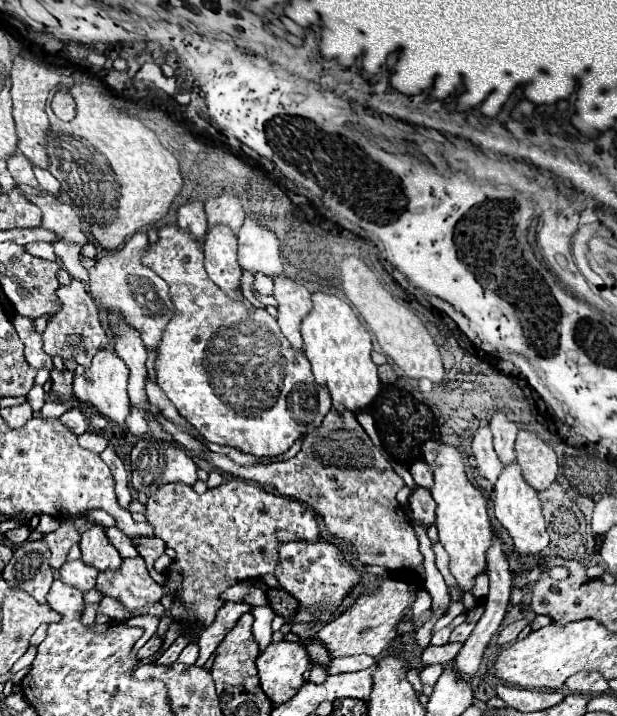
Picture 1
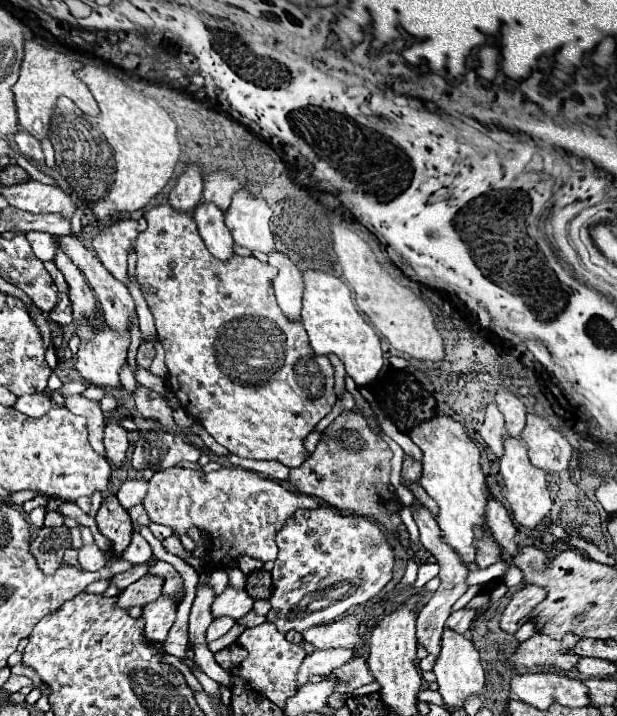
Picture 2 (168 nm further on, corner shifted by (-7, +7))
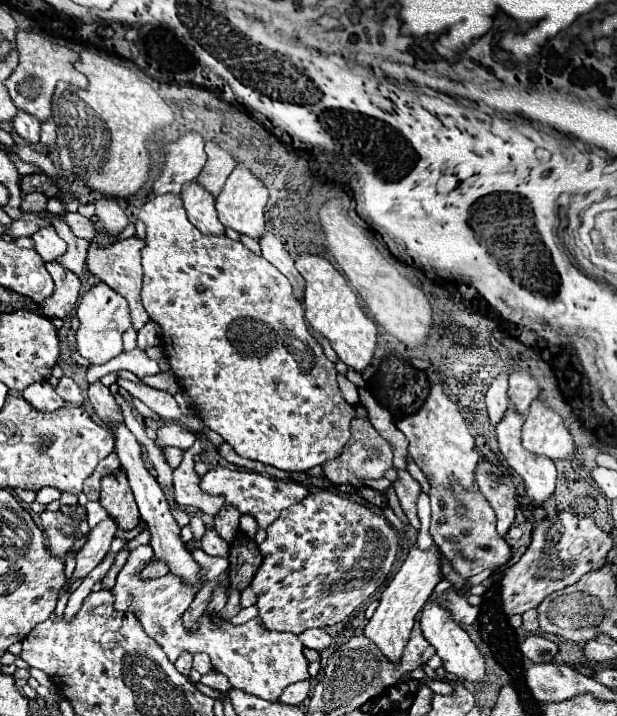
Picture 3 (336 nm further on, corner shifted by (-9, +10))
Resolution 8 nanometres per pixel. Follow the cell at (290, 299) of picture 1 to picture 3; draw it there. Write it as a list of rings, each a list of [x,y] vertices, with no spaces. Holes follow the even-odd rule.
[[[266,232],[266,234],[260,238],[260,248],[262,248],[262,256],[264,256],[270,264],[274,264],[274,266],[290,280],[290,284],[292,284],[292,288],[294,288],[294,296],[296,296],[298,300],[302,300],[302,298],[304,298],[306,282],[304,282],[304,278],[298,274],[298,270],[296,270],[296,266],[294,266],[294,260],[292,260],[292,256],[286,252],[284,244],[282,244],[274,234]]]

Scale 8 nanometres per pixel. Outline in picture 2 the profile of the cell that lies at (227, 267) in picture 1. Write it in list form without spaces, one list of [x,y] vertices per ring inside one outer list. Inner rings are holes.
[[[200,203],[194,213],[192,213],[198,233],[204,241],[204,245],[218,257],[218,259],[228,259],[234,255],[232,245],[234,239],[228,231],[228,227],[224,225],[224,217],[222,211],[214,205],[214,203]]]

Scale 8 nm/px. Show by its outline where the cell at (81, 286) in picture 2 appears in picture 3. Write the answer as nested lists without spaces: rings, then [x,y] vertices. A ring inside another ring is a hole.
[[[54,220],[54,228],[56,228],[58,236],[68,244],[66,254],[62,254],[62,258],[56,258],[56,262],[60,266],[68,268],[70,272],[78,274],[80,282],[86,284],[86,278],[84,278],[84,262],[86,262],[86,252],[88,252],[88,240],[76,238],[62,220]]]

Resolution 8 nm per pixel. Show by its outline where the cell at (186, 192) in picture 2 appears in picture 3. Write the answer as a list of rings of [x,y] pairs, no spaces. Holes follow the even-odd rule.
[[[196,132],[164,146],[166,162],[160,178],[154,182],[154,194],[180,194],[182,186],[194,182],[206,164],[204,140]]]

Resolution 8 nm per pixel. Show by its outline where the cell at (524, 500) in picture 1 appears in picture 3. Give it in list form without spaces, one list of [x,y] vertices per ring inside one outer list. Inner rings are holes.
[[[508,410],[506,416],[502,418],[502,422],[496,426],[496,434],[498,434],[498,444],[500,444],[500,452],[506,460],[506,464],[510,468],[514,468],[522,480],[524,480],[524,486],[526,486],[526,492],[524,492],[524,498],[534,504],[534,506],[542,506],[548,496],[552,496],[554,492],[554,486],[556,486],[556,466],[550,458],[546,456],[536,456],[536,454],[530,454],[524,446],[522,446],[522,424],[524,424],[524,416],[520,416],[516,410]]]

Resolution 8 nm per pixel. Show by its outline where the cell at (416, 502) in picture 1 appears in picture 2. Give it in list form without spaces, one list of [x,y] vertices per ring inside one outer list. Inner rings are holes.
[[[404,455],[404,463],[402,463],[402,483],[408,485],[412,481],[420,479],[420,461],[416,461],[414,457]]]

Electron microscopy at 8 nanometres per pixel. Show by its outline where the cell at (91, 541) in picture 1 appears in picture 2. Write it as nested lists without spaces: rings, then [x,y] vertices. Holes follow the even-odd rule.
[[[114,495],[106,497],[98,509],[96,523],[102,535],[106,535],[112,541],[112,551],[116,555],[122,555],[122,551],[128,547],[132,537],[132,521],[124,507],[120,507],[118,499]]]

